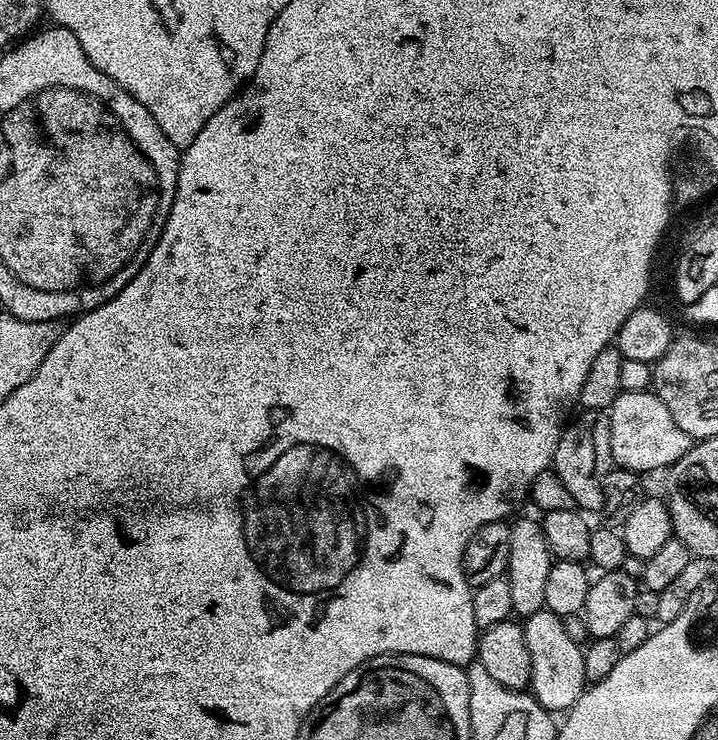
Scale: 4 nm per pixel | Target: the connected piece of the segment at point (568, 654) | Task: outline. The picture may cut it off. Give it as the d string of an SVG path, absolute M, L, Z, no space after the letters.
M547 610L527 617L524 633L532 659L534 688L537 693L548 692L549 701L547 700L546 704L548 711L560 714L574 707L586 687L584 648L576 644L574 638L570 638L570 634L566 634L563 619Z

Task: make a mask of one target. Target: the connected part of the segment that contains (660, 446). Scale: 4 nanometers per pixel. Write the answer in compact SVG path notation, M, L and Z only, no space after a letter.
M621 392L608 412L610 422L610 450L612 462L617 468L627 468L629 472L645 474L667 470L678 462L692 447L692 437L674 422L674 414L666 410L666 406L656 396L656 393Z

